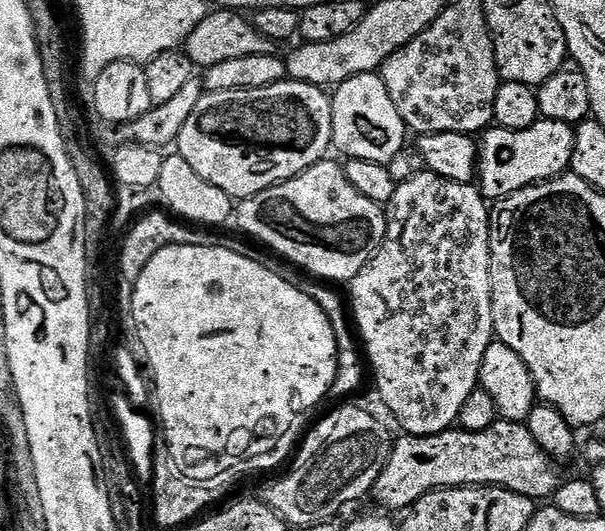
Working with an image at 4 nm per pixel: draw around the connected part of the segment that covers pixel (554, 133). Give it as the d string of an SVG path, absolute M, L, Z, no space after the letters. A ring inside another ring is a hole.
M537 119L522 131L489 128L479 138L476 154L475 180L480 194L489 202L495 203L531 185L563 177L572 164L575 134L573 126L543 119Z

